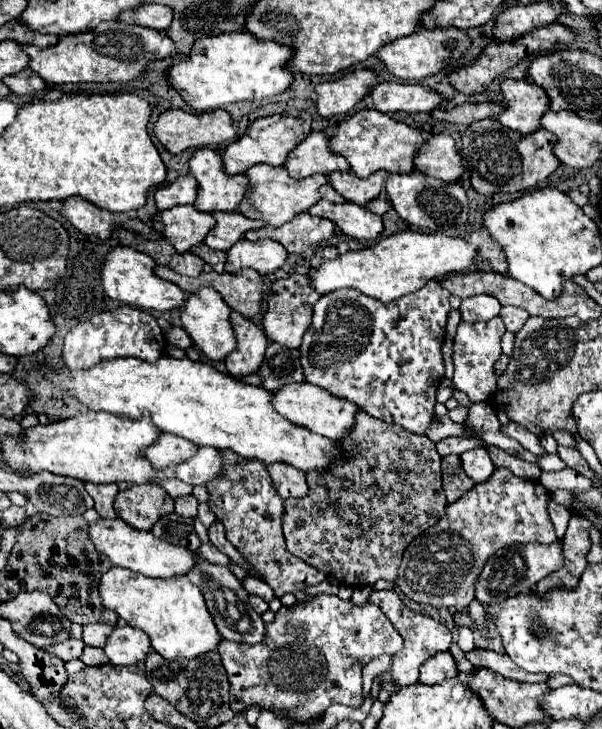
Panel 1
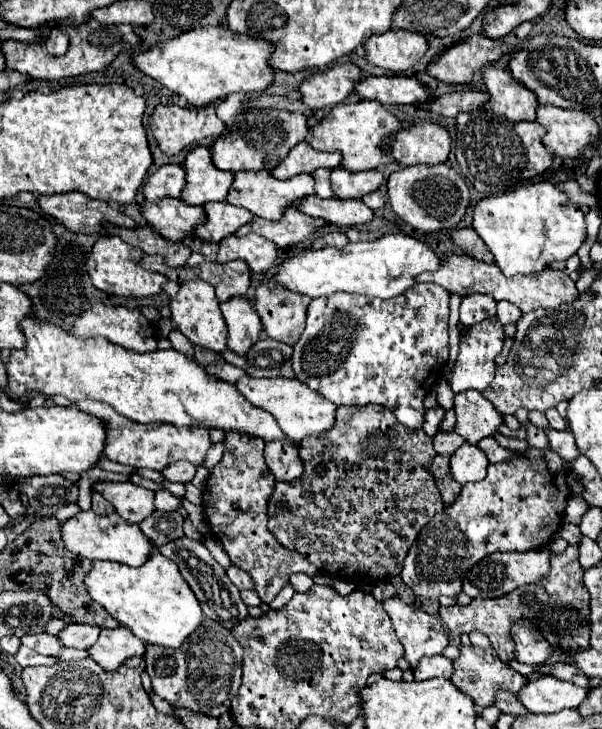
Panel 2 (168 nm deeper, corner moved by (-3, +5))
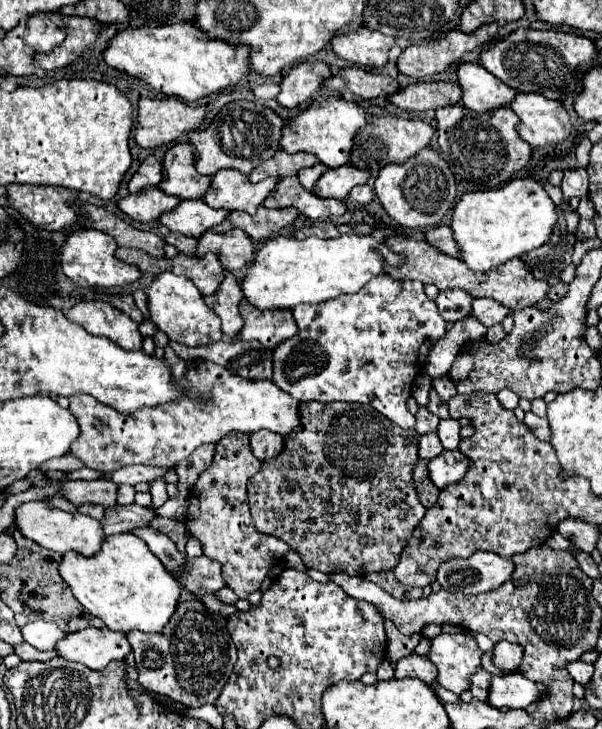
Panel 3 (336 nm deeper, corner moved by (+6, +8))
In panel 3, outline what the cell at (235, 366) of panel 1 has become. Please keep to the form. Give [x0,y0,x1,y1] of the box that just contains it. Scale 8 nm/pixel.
[205,271,243,339]

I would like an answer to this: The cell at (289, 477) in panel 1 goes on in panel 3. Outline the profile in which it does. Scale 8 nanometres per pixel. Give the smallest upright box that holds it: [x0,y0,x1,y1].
[251,431,283,461]

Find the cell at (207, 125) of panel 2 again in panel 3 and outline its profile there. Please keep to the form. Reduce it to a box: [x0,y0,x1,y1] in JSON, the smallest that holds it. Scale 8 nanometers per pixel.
[135,97,205,149]

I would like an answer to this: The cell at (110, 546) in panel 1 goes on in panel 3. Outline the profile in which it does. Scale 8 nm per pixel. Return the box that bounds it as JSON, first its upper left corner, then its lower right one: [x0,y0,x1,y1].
[15,501,105,557]

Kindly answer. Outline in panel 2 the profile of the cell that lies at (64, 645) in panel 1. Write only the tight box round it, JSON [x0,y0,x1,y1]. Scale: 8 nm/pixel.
[22,634,66,656]

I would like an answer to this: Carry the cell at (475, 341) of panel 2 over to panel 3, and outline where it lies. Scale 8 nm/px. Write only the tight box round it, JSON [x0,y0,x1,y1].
[449,353,475,381]

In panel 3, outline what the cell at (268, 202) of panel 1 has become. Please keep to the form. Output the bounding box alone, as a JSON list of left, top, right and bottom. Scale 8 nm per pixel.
[203,169,277,213]

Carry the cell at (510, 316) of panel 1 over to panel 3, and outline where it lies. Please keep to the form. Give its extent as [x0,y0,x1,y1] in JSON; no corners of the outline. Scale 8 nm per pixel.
[471,299,509,327]

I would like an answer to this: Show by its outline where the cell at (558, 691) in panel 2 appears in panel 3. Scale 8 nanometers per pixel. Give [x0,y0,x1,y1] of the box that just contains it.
[487,673,545,709]

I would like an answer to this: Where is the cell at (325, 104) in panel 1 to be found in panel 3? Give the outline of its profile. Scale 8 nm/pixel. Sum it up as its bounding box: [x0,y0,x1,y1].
[275,61,331,109]

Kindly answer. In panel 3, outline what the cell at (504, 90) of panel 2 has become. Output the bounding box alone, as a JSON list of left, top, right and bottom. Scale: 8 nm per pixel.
[457,63,517,113]

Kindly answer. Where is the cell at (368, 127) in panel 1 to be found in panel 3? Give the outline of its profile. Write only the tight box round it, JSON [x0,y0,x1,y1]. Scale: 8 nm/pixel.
[279,97,365,167]

